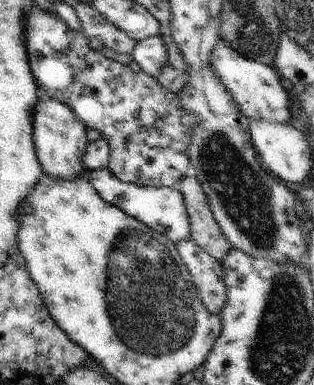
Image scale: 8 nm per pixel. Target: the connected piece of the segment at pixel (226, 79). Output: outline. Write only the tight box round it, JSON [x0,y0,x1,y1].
[213,40,291,125]

